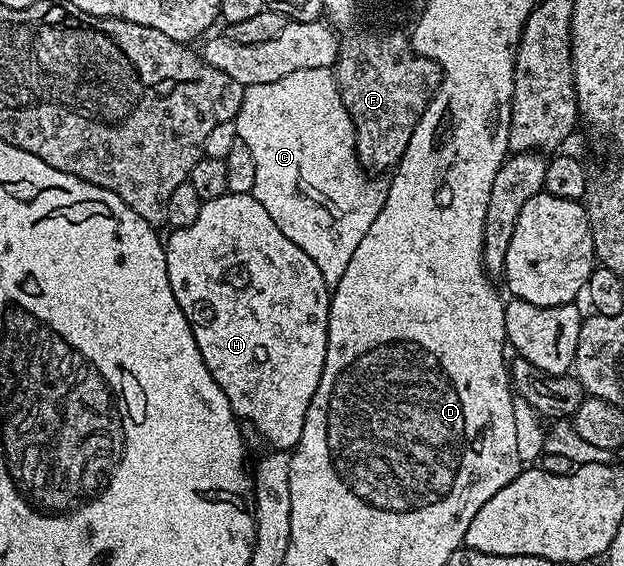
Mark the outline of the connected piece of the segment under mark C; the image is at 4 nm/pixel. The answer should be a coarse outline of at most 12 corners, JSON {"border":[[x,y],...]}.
{"border":[[325,67],[245,88],[252,195],[334,286],[387,190]]}

